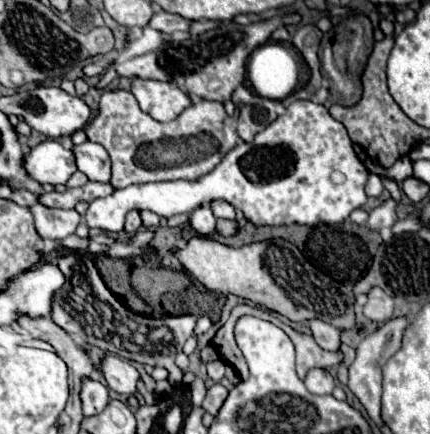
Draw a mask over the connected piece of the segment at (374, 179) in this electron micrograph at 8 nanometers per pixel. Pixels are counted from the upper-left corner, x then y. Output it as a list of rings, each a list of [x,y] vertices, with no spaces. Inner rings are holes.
[[[371,174],[367,184],[365,184],[365,192],[367,196],[379,196],[383,192],[383,184],[381,184],[381,178],[377,174]]]

